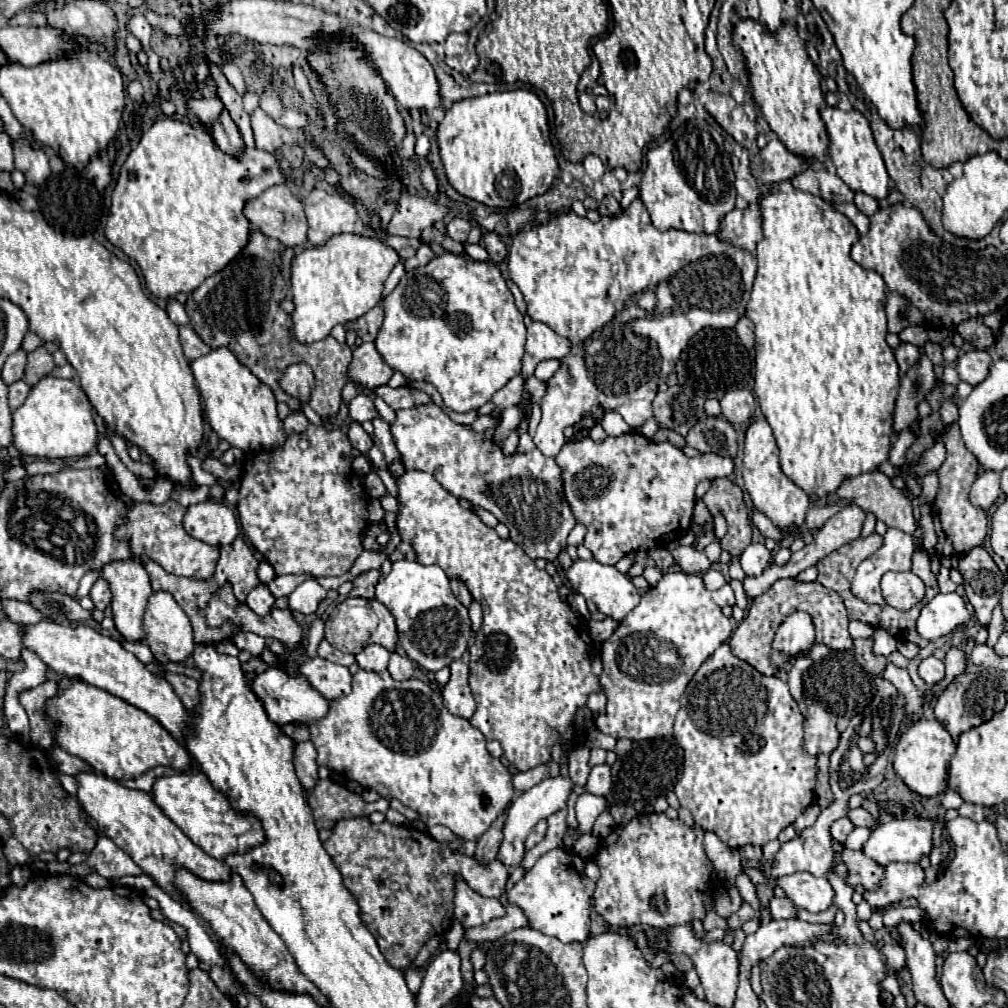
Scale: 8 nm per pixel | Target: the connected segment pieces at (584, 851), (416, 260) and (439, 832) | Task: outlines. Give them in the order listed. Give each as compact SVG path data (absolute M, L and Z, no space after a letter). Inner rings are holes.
M580 835L574 843L574 851L582 857L582 859L590 859L596 851L598 851L598 839L592 835Z
M420 245L420 249L416 251L416 255L414 255L412 259L406 259L406 261L404 261L404 265L406 265L406 271L410 271L410 269L416 269L416 267L422 267L422 265L426 265L426 263L428 263L432 257L434 257L432 249L430 249L428 245Z
M444 825L428 827L428 833L430 833L436 841L454 841L454 839L456 839L456 835L454 835L448 827L444 827Z

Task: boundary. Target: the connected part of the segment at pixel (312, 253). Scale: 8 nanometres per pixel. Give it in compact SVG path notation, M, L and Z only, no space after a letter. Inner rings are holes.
M334 235L320 247L304 249L292 259L294 335L300 343L314 343L330 335L332 327L350 323L368 313L382 299L384 281L400 261L398 253L384 241L364 235Z

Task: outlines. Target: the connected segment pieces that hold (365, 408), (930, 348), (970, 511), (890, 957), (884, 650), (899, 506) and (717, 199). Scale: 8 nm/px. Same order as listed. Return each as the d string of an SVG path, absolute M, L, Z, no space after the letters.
M358 395L356 399L350 401L350 407L348 407L348 413L350 413L350 419L352 421L358 421L358 423L364 423L364 421L370 421L376 417L376 407L372 405L370 397L366 395Z
M927 341L924 345L925 353L928 358L934 363L934 365L944 364L944 359L942 357L942 346L937 343L932 343Z
M952 423L948 427L948 431L942 435L942 441L946 445L946 461L942 463L938 481L938 495L934 499L934 525L936 525L936 535L938 535L938 543L936 543L936 551L938 555L950 557L950 555L964 555L968 553L972 547L978 547L984 543L986 537L986 529L988 529L988 521L986 521L986 513L980 507L974 507L968 499L970 487L978 475L978 461L976 457L964 447L964 441L960 437L958 425Z
M890 943L884 947L884 955L886 955L886 965L888 965L888 971L890 973L896 973L904 967L906 963L906 955L904 955L904 949L902 945L898 943Z
M876 629L872 639L874 639L874 649L872 651L876 651L876 655L884 655L886 657L892 651L896 651L896 643L898 641L892 635L888 635L884 629Z
M864 473L842 483L838 497L874 513L888 527L912 533L912 499L890 483L884 473Z
M690 119L682 123L678 131L670 135L670 139L666 139L662 145L654 149L648 149L646 153L648 167L644 171L644 177L638 189L640 189L640 199L646 205L656 229L666 231L674 227L674 229L684 229L684 231L694 231L694 233L700 233L700 231L716 233L720 229L718 227L720 217L734 207L736 189L734 189L732 165L718 165L716 157L718 157L718 145L714 143L710 135L710 127L706 125L704 119Z

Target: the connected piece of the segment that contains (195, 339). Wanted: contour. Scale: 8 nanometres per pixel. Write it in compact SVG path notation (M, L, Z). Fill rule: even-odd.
M180 325L178 331L180 331L180 343L182 343L182 349L184 349L184 357L188 361L194 361L196 357L206 355L210 351L210 347L204 345L204 341L192 331L192 327Z

